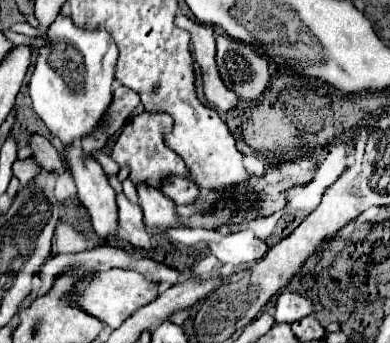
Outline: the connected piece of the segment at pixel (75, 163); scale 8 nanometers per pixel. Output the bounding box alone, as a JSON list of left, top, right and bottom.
[65,143,119,239]

